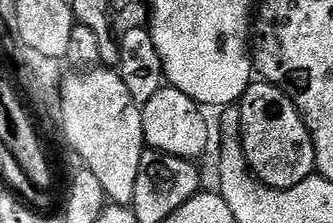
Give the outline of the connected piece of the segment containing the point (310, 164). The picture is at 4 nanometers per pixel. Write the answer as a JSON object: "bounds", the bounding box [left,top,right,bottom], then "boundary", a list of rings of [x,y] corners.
{"bounds":[238,79,316,188],"boundary":[[[257,79],[248,85],[243,98],[238,101],[240,109],[240,145],[244,147],[244,157],[248,169],[252,171],[260,183],[267,188],[293,188],[305,180],[307,176],[316,172],[316,155],[314,142],[310,138],[310,130],[306,130],[304,120],[298,114],[294,102],[277,84],[270,84],[266,80]]]}

